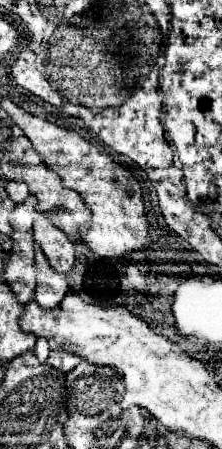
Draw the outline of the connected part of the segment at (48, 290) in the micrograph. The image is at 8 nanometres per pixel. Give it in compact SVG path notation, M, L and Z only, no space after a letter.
M35 246L35 270L37 270L37 286L35 286L33 298L39 302L41 308L57 306L61 302L61 298L69 292L67 276L57 274L49 266L49 262L39 246Z

